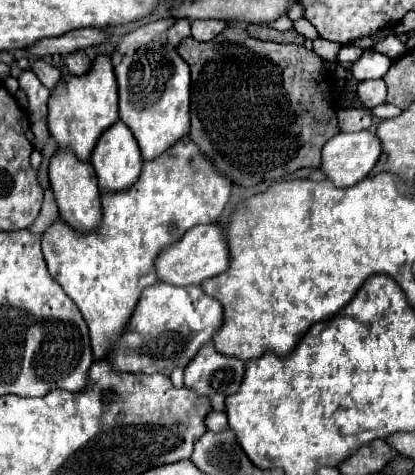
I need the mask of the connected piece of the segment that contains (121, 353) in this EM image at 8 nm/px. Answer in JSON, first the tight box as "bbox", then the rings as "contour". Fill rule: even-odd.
{"bbox":[105,282,221,376],"contour":[[[163,282],[147,286],[135,306],[127,330],[123,330],[123,336],[107,352],[105,360],[113,364],[115,370],[141,374],[159,372],[169,376],[173,368],[185,368],[197,350],[213,338],[221,328],[221,312],[221,304],[207,296],[199,286],[171,286]]]}

